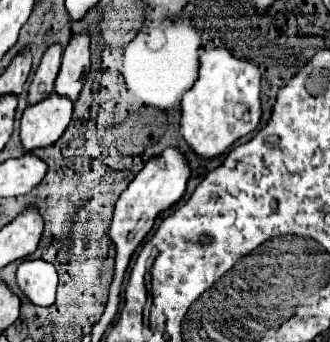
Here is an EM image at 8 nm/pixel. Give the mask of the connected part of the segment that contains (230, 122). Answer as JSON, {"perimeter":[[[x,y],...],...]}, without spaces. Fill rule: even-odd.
{"perimeter":[[[205,48],[199,58],[199,78],[181,102],[181,134],[205,158],[223,154],[237,138],[257,128],[261,118],[261,72],[255,64],[235,58],[227,48]]]}

